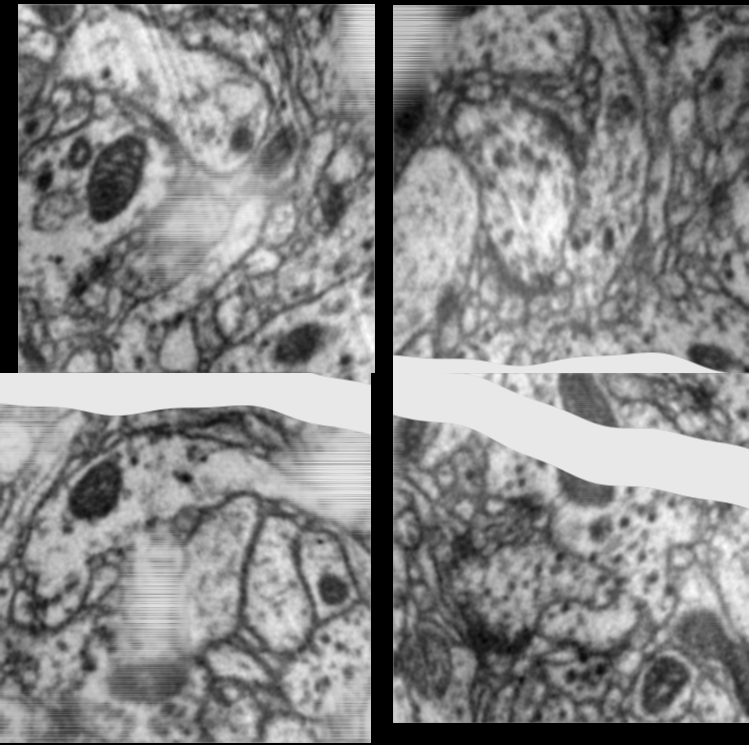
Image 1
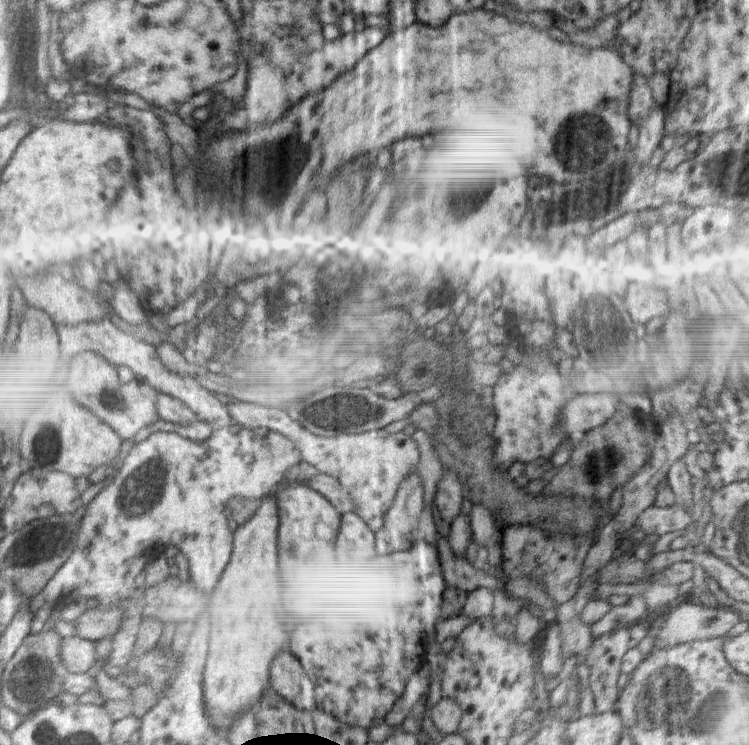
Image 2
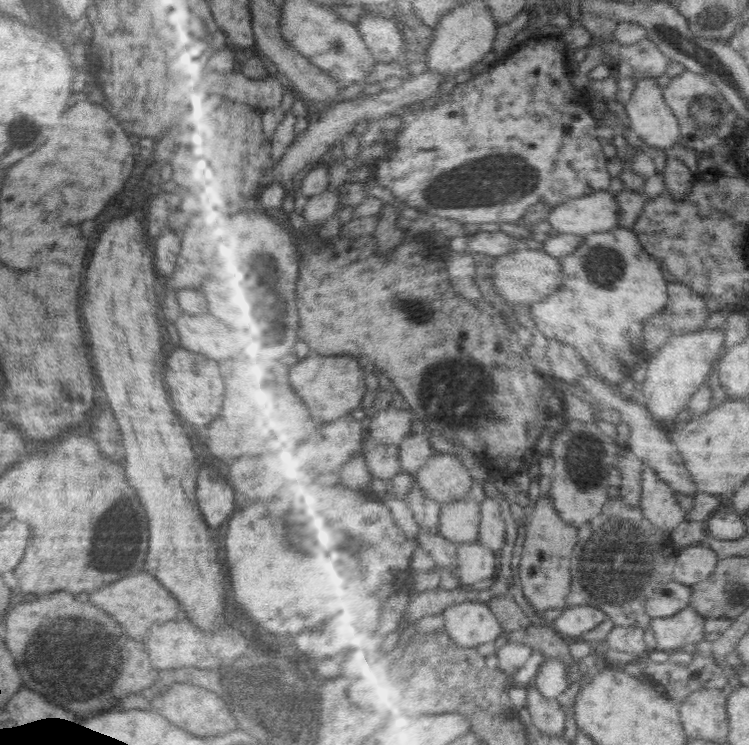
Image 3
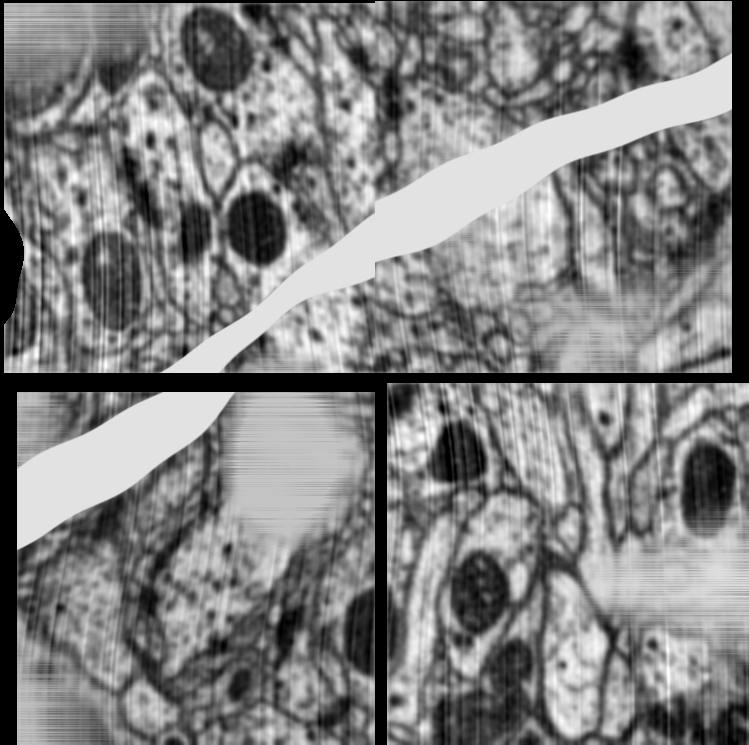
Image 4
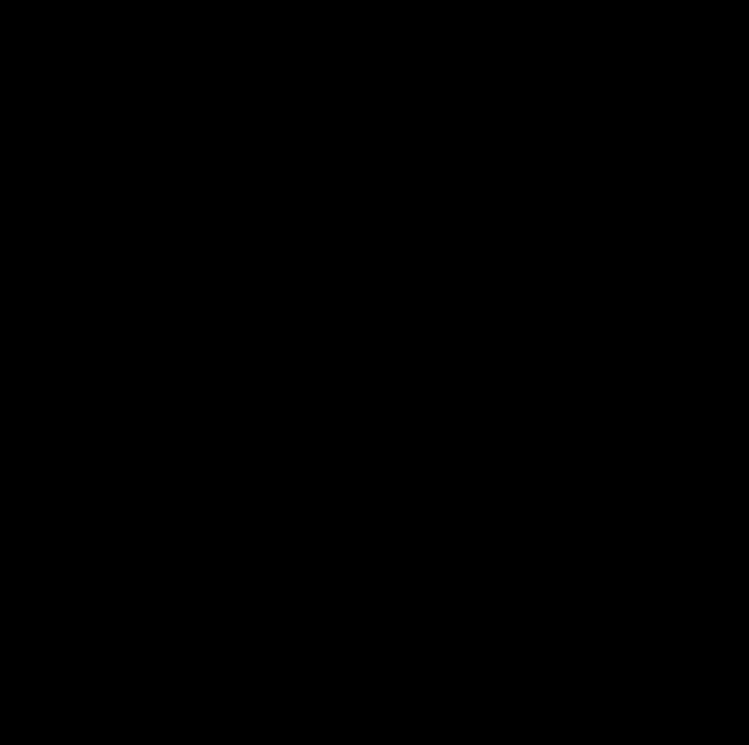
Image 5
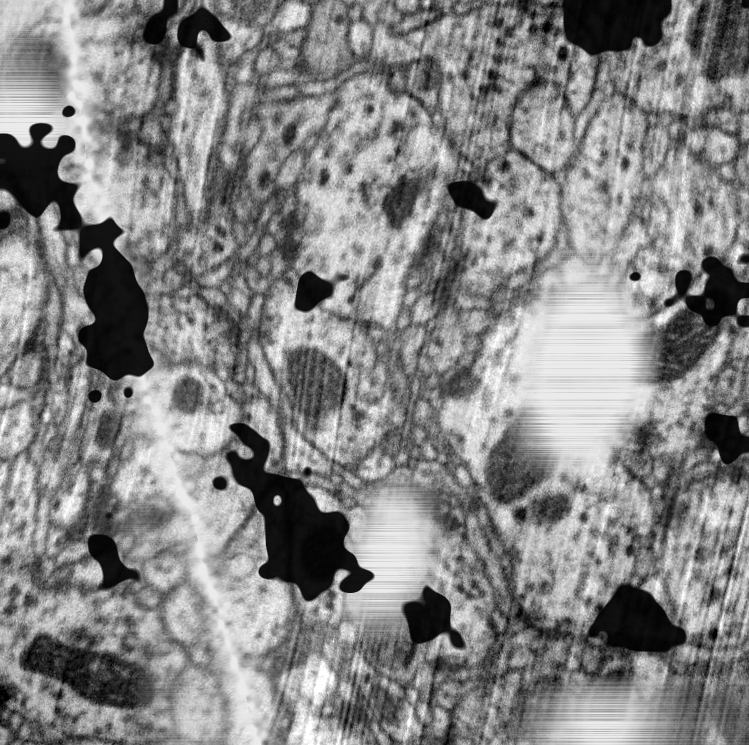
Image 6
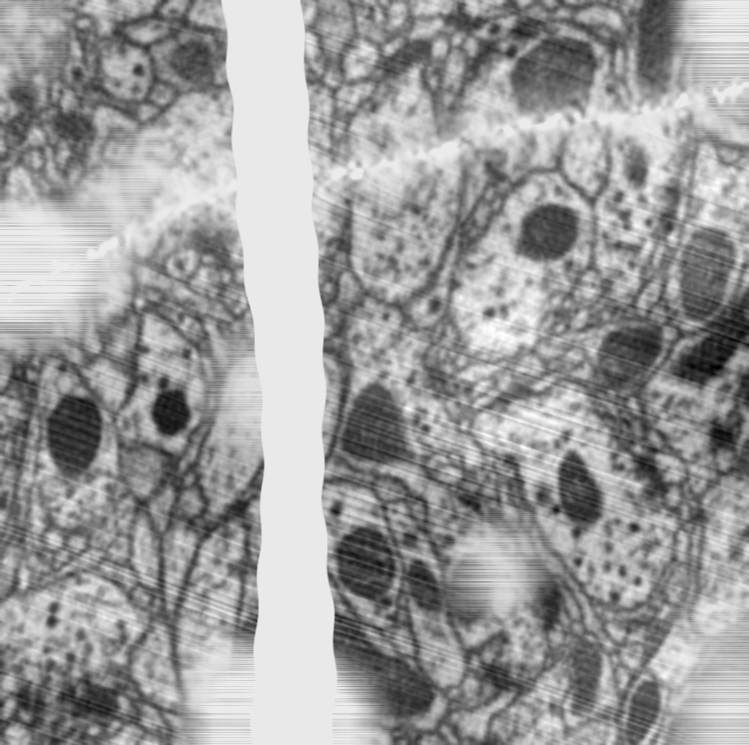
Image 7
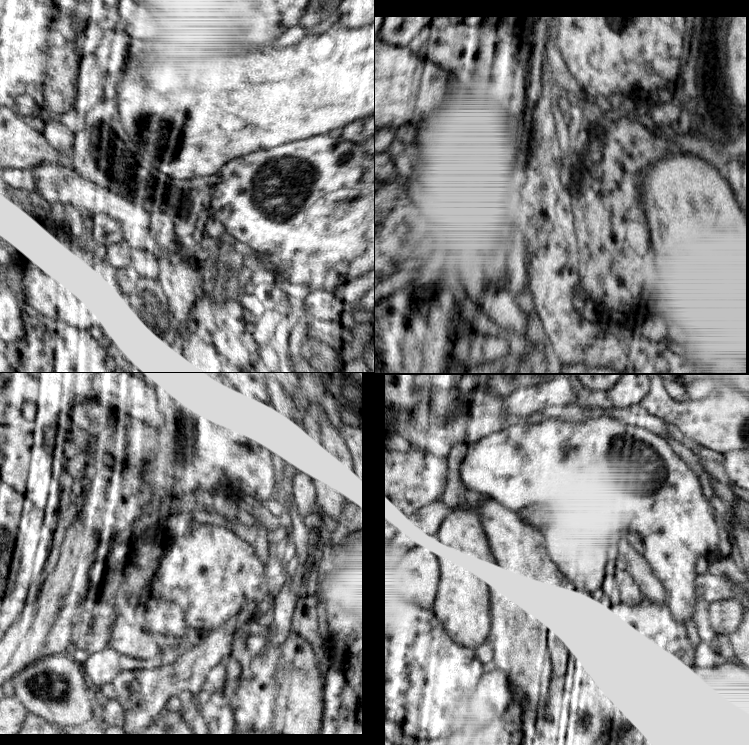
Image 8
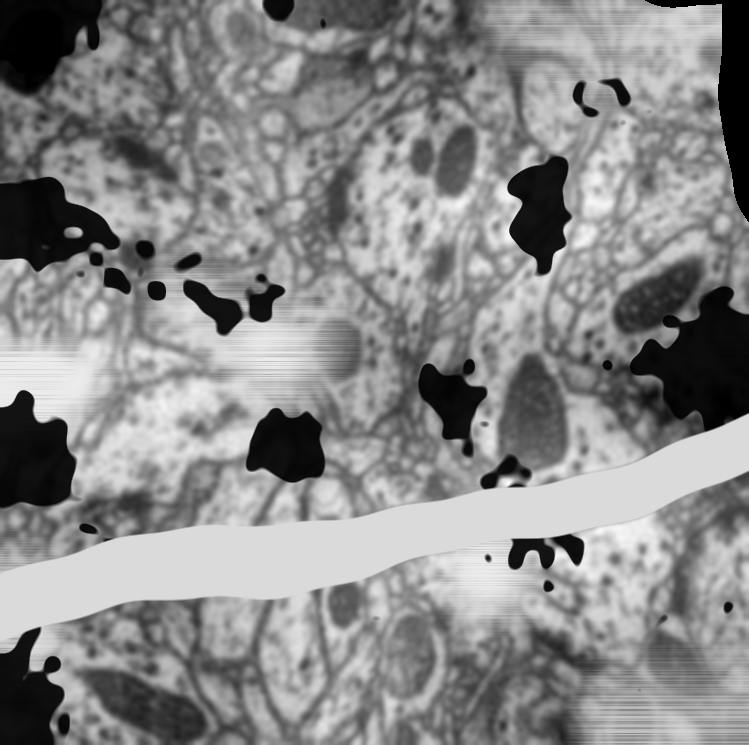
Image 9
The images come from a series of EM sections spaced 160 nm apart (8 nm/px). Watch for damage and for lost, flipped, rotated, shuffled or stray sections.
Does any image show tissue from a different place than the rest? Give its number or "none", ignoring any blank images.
3

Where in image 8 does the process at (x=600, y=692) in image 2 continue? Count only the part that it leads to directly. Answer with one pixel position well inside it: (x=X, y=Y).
(x=143, y=693)

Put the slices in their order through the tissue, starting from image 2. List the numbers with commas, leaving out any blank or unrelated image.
2, 8, 1, 9, 6, 7, 4

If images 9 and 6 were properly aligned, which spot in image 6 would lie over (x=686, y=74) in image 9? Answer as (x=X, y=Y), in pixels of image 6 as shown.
(x=698, y=49)

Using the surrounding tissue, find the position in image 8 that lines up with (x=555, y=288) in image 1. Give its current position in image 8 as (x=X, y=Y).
(x=593, y=305)

